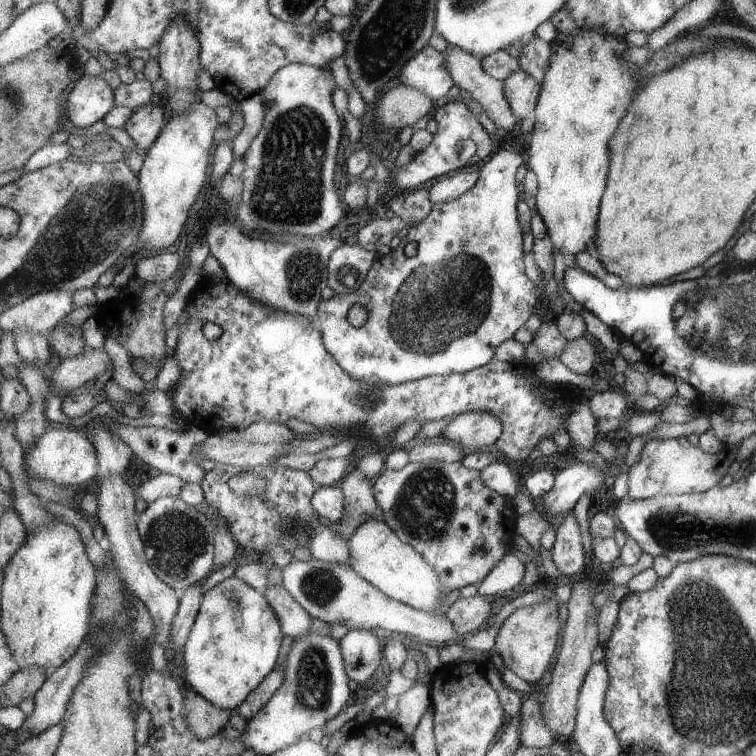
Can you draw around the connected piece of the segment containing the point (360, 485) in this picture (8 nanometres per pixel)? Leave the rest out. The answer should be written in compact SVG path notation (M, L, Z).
M352 466L340 483L345 495L344 519L330 524L333 532L350 539L365 521L374 517L381 518L382 512L374 495L373 485L372 480Z

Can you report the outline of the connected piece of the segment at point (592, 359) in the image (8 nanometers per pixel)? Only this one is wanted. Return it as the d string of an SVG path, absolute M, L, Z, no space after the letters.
M585 335L570 340L560 356L560 362L572 372L586 375L598 362L595 346L585 338Z

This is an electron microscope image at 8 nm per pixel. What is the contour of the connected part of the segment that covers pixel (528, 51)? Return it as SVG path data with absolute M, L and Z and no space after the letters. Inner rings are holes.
M541 36L534 37L520 50L521 69L533 75L541 84L551 64L551 45Z

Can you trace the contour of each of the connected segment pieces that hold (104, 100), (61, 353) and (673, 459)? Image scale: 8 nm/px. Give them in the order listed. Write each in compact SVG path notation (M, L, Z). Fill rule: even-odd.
M82 75L67 99L67 118L73 126L87 128L115 108L115 89L99 76Z
M61 320L54 327L47 329L44 336L47 336L52 349L59 357L59 361L80 355L80 352L83 352L86 347L81 329L75 328L67 320Z
M653 439L647 441L640 452L638 461L628 472L629 487L627 497L648 499L659 495L686 495L704 493L717 487L717 483L727 474L729 466L735 461L737 447L720 446L715 455L703 452L700 447L682 439Z

